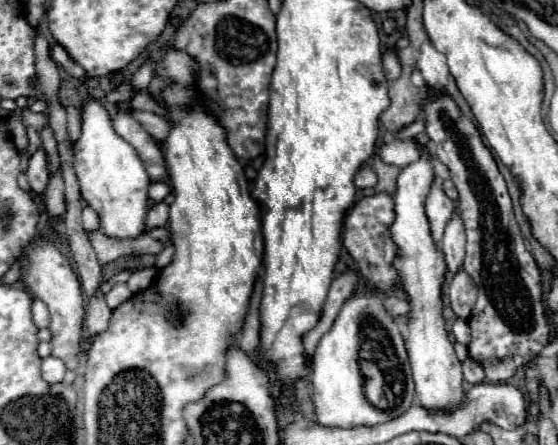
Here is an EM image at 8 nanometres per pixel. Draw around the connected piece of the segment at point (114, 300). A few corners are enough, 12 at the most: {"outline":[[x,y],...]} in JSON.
{"outline":[[117,284],[107,296],[107,306],[115,310],[131,298],[125,284]]}

